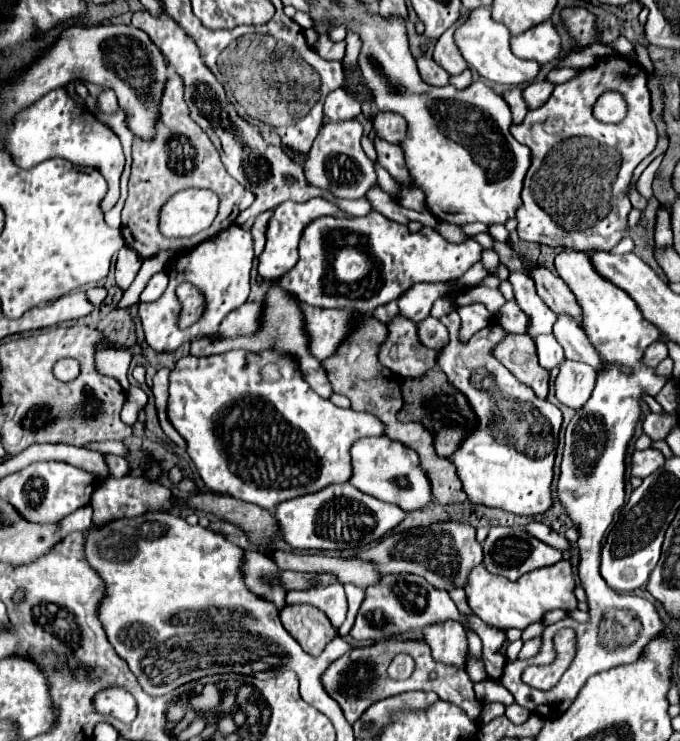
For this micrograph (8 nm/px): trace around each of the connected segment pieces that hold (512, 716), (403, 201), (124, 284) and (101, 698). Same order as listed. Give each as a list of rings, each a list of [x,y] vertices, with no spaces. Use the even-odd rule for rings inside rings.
[[[512,703],[512,705],[506,707],[506,717],[508,717],[512,723],[520,725],[520,723],[524,723],[524,721],[530,717],[530,713],[528,713],[528,709],[520,707],[518,703]]]
[[[414,187],[414,189],[400,189],[400,205],[406,207],[406,209],[412,209],[412,211],[418,211],[418,213],[424,213],[426,211],[426,203],[424,203],[424,193]]]
[[[128,247],[120,249],[118,261],[116,261],[116,283],[122,291],[126,291],[130,287],[140,265],[142,265],[142,259],[136,253],[132,253]]]
[[[120,687],[100,691],[94,705],[98,713],[112,715],[124,723],[130,723],[136,717],[136,701],[132,701],[132,695]]]

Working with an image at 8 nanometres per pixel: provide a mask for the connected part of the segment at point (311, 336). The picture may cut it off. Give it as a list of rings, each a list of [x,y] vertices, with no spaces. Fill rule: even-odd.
[[[300,303],[300,309],[312,357],[318,361],[328,359],[336,351],[336,345],[348,335],[354,313],[342,309],[320,309],[308,303]]]

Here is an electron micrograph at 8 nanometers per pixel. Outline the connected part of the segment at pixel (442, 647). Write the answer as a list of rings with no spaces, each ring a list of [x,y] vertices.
[[[444,621],[422,629],[426,643],[432,649],[432,657],[456,667],[464,667],[464,653],[468,653],[466,633],[458,621]]]

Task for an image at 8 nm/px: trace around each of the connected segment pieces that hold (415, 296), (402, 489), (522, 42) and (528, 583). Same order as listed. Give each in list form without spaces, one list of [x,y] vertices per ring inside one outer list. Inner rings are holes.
[[[452,281],[444,283],[416,283],[412,285],[404,297],[398,297],[400,315],[408,317],[414,323],[420,323],[430,315],[430,307],[440,297],[452,297],[454,285]]]
[[[364,437],[354,441],[350,449],[352,457],[352,477],[350,483],[364,491],[366,495],[372,495],[380,501],[398,505],[404,511],[422,509],[432,501],[430,483],[428,477],[420,469],[420,461],[416,451],[408,449],[400,441],[392,441],[388,437]]]
[[[540,23],[510,39],[510,49],[520,59],[530,59],[536,63],[548,63],[560,53],[560,35],[552,23]]]
[[[558,561],[556,565],[544,569],[534,569],[532,573],[526,573],[516,581],[492,575],[486,571],[484,565],[476,565],[468,575],[464,591],[472,613],[480,617],[484,623],[502,631],[510,627],[524,631],[528,625],[540,621],[540,617],[552,609],[564,609],[564,611],[576,609],[576,597],[572,593],[574,577],[572,577],[572,565],[568,561]]]

